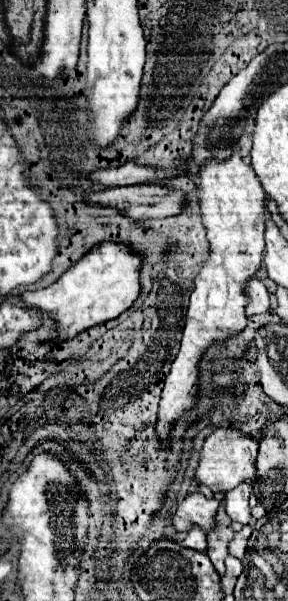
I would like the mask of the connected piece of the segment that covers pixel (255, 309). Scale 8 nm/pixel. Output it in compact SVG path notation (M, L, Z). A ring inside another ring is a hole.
M250 277L246 287L244 287L248 305L246 305L246 315L256 315L256 313L264 313L270 307L268 301L268 291L264 287L264 283L258 277Z

